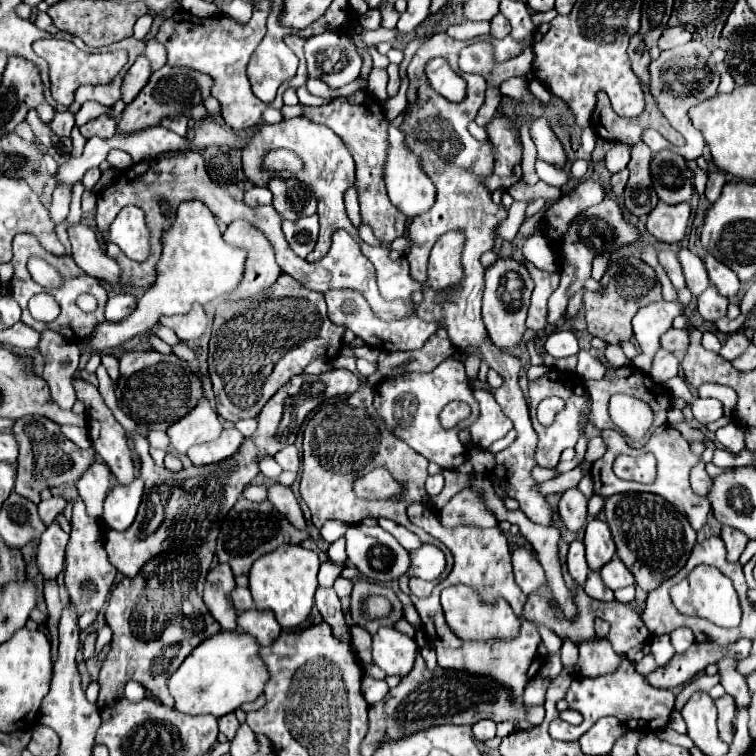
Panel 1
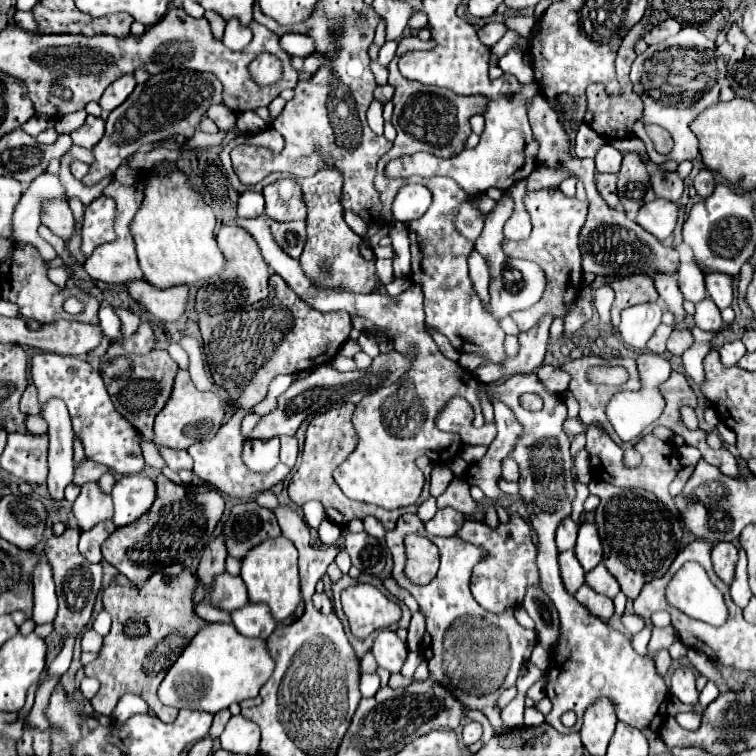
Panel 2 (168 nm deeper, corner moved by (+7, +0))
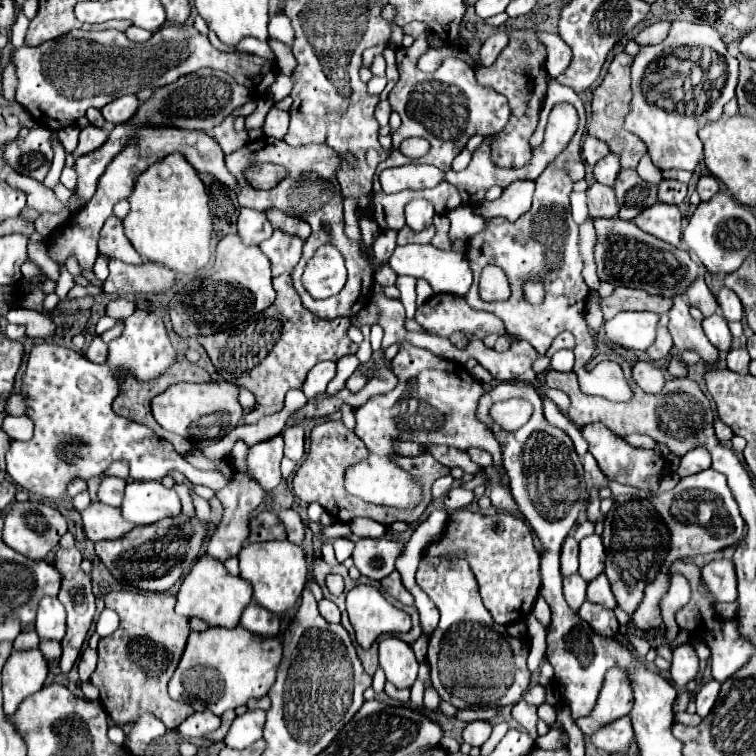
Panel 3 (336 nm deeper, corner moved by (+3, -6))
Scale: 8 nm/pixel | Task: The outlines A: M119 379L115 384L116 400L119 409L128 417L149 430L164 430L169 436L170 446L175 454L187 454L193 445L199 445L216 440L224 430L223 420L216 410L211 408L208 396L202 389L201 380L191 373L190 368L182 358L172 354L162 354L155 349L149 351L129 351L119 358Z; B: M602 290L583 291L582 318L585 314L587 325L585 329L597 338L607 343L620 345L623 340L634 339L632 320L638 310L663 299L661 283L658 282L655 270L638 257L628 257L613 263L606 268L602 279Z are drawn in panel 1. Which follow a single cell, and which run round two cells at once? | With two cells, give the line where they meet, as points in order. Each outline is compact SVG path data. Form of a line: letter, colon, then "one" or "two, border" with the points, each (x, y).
A: two, border (203, 392), (194, 406), (165, 430)
B: one

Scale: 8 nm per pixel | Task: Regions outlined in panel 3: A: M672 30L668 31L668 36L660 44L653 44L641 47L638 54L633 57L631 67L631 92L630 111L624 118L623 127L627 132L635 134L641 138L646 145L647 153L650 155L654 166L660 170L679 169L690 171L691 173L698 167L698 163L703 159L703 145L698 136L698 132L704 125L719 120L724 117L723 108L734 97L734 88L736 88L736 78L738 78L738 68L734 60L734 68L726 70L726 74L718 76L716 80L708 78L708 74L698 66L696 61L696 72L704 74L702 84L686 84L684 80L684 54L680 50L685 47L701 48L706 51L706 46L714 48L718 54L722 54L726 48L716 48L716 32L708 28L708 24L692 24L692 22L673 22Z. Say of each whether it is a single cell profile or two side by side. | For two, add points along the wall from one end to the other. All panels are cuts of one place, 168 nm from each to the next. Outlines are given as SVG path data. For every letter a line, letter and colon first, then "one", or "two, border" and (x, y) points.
A: one

